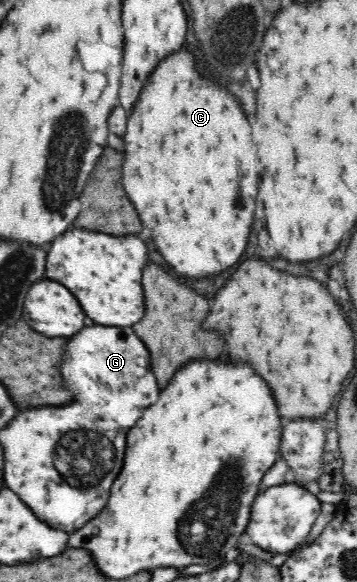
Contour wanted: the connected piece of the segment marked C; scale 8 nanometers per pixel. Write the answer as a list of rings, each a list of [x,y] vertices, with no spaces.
[[[181,48],[161,60],[159,68],[155,68],[147,80],[143,94],[139,96],[139,104],[135,104],[129,116],[127,134],[123,136],[123,186],[128,200],[135,204],[143,226],[151,230],[153,244],[161,256],[165,256],[163,260],[171,264],[169,268],[185,278],[211,278],[235,268],[243,260],[239,254],[249,242],[249,228],[255,220],[253,212],[259,172],[257,150],[241,106],[215,82],[207,80],[207,84],[197,84],[199,76],[193,68],[195,58],[187,48]]]

